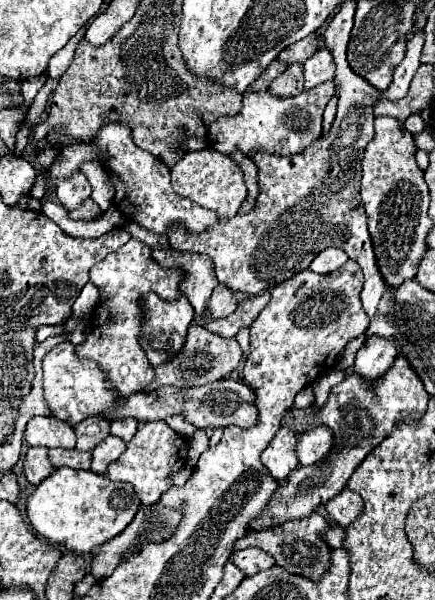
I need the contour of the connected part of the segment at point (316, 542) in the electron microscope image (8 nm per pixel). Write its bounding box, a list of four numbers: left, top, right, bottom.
[233,513,331,579]

